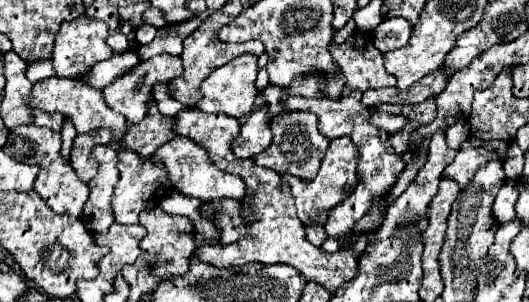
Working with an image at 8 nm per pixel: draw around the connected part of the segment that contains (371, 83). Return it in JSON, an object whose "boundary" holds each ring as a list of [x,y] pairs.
{"boundary":[[[355,29],[345,43],[329,43],[329,51],[335,59],[335,65],[339,67],[344,77],[355,77],[355,87],[351,87],[351,81],[347,81],[347,91],[351,89],[361,92],[367,89],[379,89],[379,87],[393,87],[395,77],[391,77],[383,67],[383,53],[375,49],[371,37],[367,33]]]}

